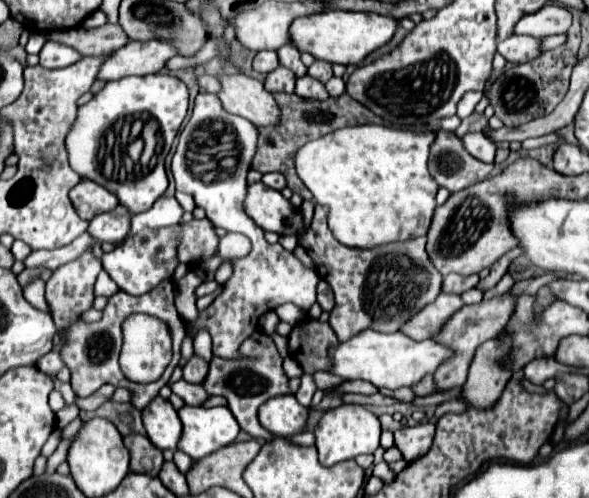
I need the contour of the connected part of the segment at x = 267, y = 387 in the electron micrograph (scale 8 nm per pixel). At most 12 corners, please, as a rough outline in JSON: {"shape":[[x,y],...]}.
{"shape":[[253,332],[245,360],[213,358],[203,382],[239,426],[266,442],[257,408],[291,394],[271,336]]}

